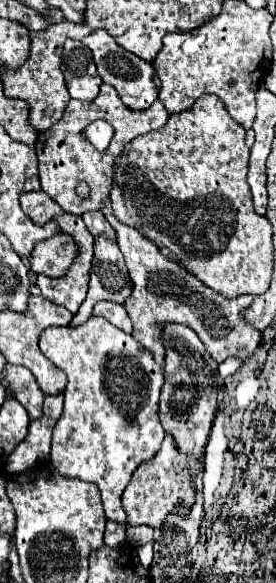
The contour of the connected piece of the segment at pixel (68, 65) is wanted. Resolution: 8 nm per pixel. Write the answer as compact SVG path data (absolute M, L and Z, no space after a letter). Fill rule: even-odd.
M66 41L62 53L62 73L72 99L92 101L98 95L102 79L96 71L90 49L82 41Z

